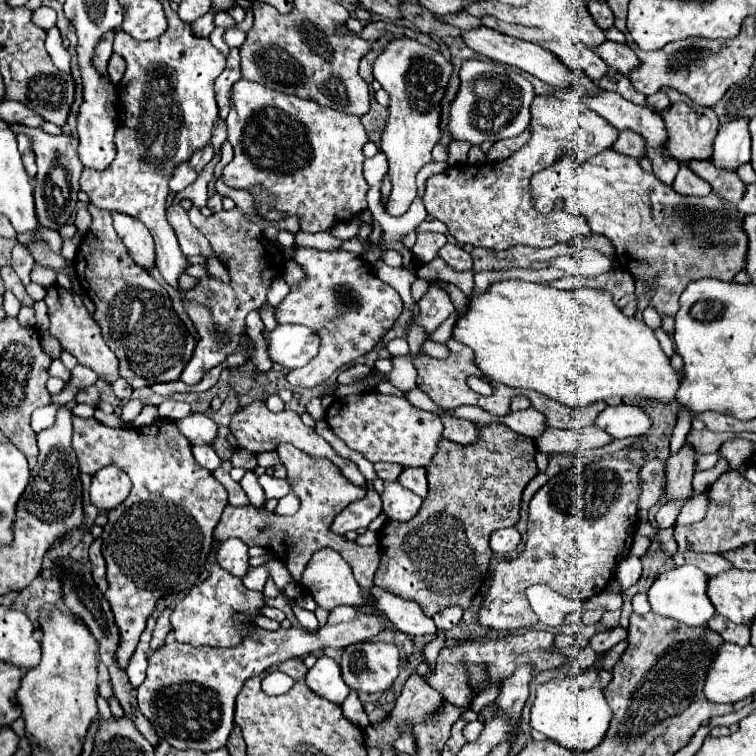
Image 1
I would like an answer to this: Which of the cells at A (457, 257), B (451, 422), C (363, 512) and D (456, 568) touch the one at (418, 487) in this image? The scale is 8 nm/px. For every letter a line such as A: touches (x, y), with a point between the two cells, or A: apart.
A: apart
B: apart
C: apart
D: touches (427, 483)

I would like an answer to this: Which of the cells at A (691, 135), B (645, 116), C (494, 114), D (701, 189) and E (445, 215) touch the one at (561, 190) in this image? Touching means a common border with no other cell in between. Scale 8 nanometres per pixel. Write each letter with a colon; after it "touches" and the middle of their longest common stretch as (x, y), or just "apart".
A: apart
B: touches (660, 180)
C: apart
D: touches (688, 195)
E: touches (561, 207)

